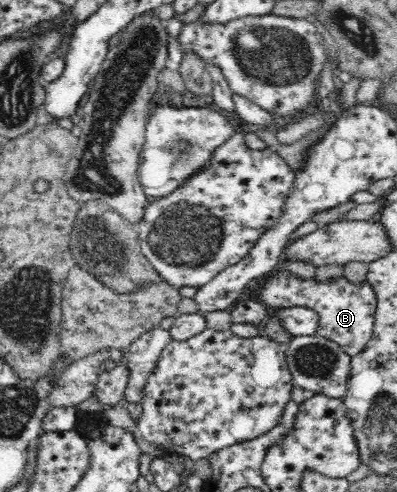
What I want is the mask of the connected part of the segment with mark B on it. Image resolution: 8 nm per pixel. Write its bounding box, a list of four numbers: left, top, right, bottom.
[259,270,377,355]

